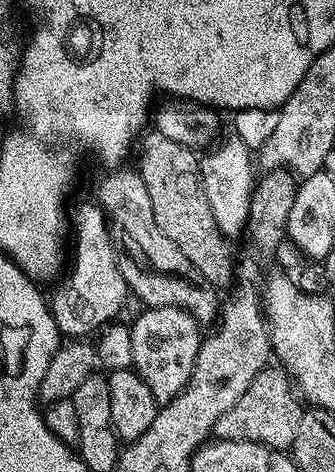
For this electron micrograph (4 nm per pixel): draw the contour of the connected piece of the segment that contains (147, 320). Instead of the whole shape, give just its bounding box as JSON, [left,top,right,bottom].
[130,304,202,403]

